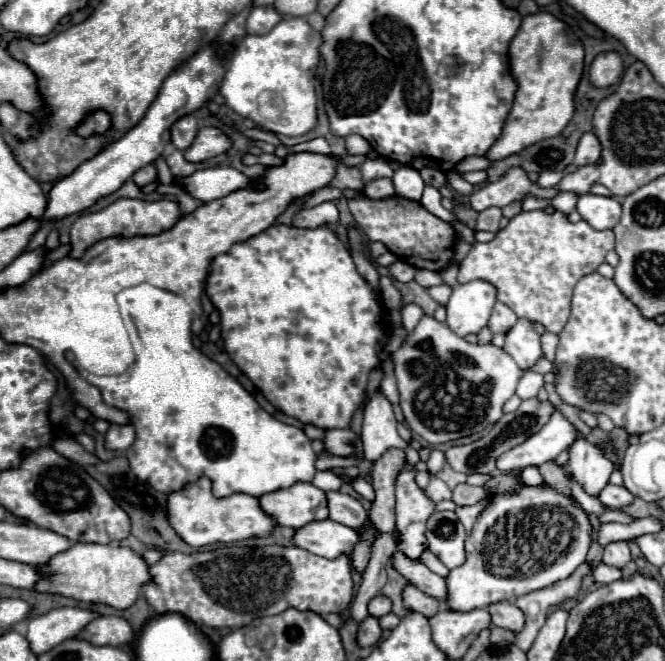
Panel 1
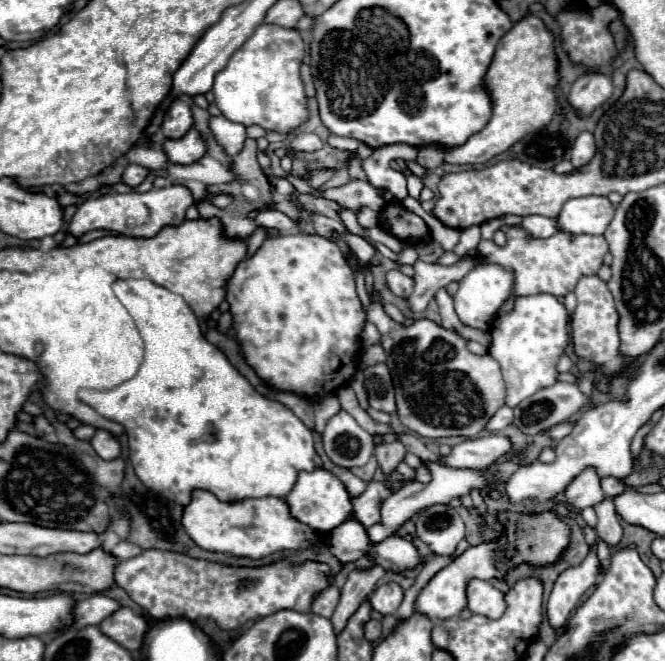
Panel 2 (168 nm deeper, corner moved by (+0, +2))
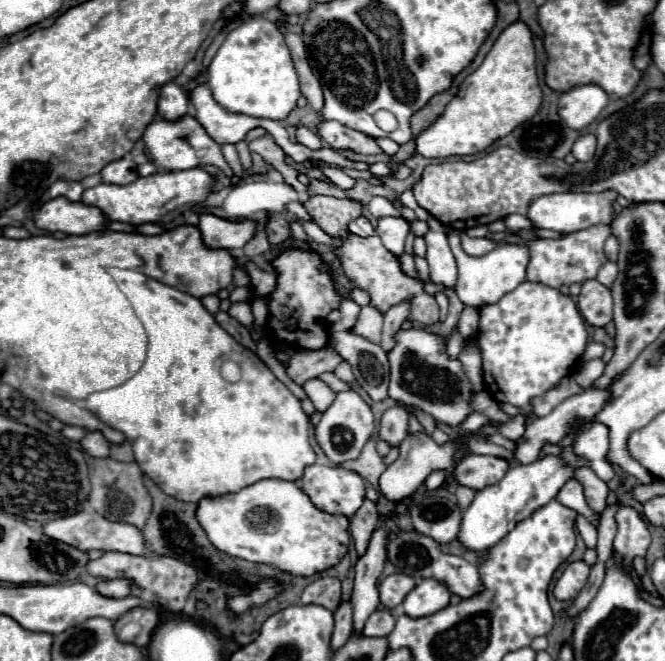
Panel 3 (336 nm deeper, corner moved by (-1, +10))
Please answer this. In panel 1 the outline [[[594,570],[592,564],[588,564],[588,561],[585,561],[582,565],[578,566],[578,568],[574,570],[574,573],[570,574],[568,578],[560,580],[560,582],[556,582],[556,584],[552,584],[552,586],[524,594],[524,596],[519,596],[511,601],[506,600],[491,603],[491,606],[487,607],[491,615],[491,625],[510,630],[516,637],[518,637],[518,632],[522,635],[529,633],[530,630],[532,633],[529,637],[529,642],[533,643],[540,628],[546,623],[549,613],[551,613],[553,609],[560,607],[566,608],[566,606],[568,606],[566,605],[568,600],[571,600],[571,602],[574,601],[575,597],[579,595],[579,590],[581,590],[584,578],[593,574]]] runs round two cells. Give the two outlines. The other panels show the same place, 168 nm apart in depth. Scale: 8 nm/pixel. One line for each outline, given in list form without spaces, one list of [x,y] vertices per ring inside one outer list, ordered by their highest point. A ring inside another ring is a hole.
[[[585,561],[565,580],[512,600],[513,604],[520,608],[525,615],[524,633],[529,633],[529,630],[532,632],[529,637],[530,643],[536,639],[540,628],[546,623],[549,613],[553,609],[566,608],[568,600],[574,601],[575,597],[579,595],[584,578],[593,574],[594,570],[592,564]]]
[[[502,601],[491,603],[487,607],[491,615],[491,625],[494,627],[504,628],[513,632],[513,635],[518,637],[518,632],[524,634],[526,618],[520,608],[517,608],[513,601]]]

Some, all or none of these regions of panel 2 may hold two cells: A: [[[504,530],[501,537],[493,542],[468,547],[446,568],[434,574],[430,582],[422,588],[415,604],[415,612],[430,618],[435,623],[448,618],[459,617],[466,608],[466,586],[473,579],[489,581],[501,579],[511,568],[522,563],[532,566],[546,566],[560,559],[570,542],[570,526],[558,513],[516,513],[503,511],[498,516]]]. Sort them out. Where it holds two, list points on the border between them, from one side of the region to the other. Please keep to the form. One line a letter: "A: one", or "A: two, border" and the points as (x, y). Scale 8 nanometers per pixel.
A: one

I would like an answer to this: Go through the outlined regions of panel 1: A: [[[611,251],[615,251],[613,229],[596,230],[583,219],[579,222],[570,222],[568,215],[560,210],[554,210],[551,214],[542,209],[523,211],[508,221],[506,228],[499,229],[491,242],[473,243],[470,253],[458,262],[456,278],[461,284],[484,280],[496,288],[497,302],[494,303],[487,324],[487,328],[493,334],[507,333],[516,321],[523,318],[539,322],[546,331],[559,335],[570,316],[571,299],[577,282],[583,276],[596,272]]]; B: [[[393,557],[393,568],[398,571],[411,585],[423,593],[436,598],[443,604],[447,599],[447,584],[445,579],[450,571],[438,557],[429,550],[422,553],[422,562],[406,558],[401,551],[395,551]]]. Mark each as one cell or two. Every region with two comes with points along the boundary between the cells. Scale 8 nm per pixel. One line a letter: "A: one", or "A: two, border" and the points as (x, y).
A: two, border (497, 301), (505, 303), (519, 318)
B: two, border (421, 562), (433, 571), (444, 579)

